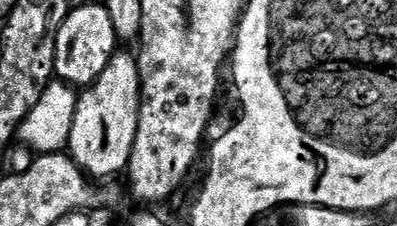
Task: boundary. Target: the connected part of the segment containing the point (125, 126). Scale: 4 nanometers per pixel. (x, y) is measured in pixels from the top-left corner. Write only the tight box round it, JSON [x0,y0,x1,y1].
[67,52,140,180]

